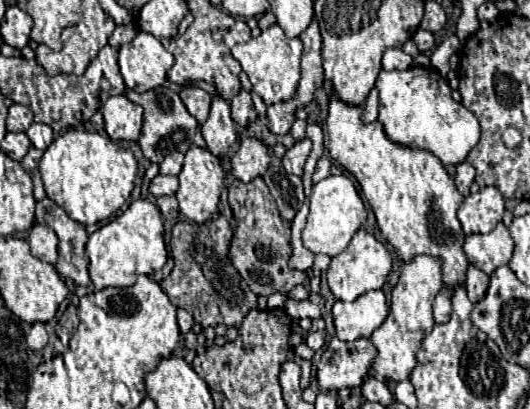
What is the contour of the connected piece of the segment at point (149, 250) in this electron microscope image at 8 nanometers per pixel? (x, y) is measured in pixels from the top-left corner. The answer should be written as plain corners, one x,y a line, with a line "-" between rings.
148,199
132,201
122,215
118,215
114,221
106,223
88,237
86,259
88,273
96,289
130,287
134,285
136,275
152,275
154,271
162,269
168,253
164,245
164,225
158,207

